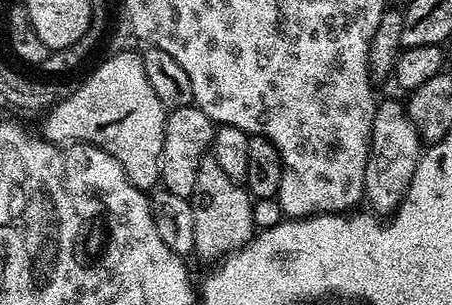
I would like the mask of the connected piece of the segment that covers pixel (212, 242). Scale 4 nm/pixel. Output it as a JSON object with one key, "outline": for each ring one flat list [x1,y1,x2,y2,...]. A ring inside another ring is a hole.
{"outline":[[205,156,202,164,198,164,198,177,194,180,190,201,194,212,195,257,215,263,227,258,235,250,241,250,254,236,253,199,239,181,222,172,211,156]]}

